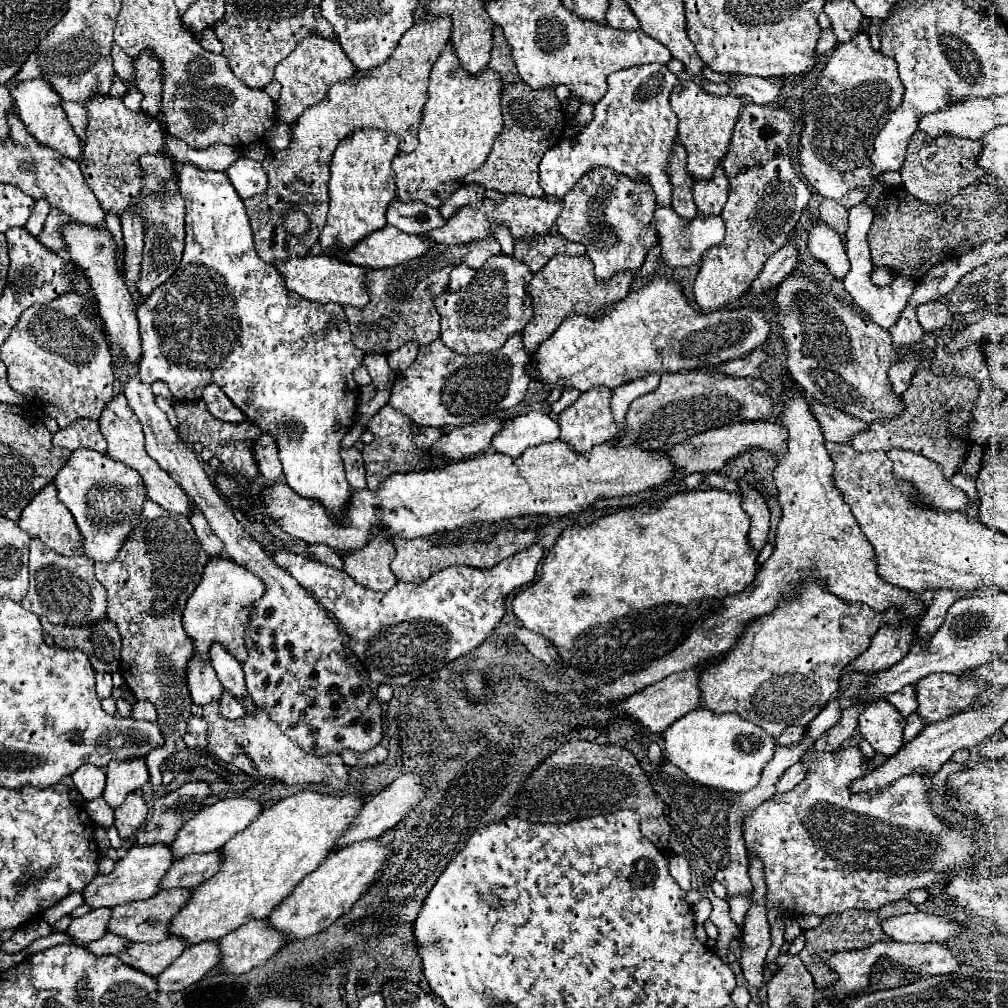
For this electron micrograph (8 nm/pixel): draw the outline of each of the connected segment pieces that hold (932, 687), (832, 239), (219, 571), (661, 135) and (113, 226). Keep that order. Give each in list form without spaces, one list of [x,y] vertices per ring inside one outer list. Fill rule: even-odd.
[[[927,675],[917,681],[917,713],[929,725],[939,723],[955,713],[961,713],[973,699],[991,685],[977,681],[963,681],[961,675]]]
[[[825,223],[815,225],[809,231],[809,251],[827,265],[829,273],[843,279],[849,271],[849,259],[839,235]]]
[[[217,555],[217,559],[209,559],[203,571],[203,577],[195,589],[195,593],[187,599],[183,611],[183,627],[187,635],[195,641],[195,651],[201,659],[209,659],[209,645],[213,641],[221,643],[231,655],[243,663],[247,659],[247,645],[245,645],[245,631],[249,623],[249,615],[253,603],[261,599],[265,593],[265,585],[257,575],[245,571],[241,565],[233,563],[229,557]]]
[[[659,63],[639,65],[639,67],[611,73],[607,77],[609,89],[607,89],[605,97],[593,109],[593,121],[575,137],[575,141],[564,140],[557,145],[559,151],[557,151],[557,147],[551,147],[543,155],[543,159],[539,163],[539,181],[541,181],[543,191],[547,195],[555,195],[555,197],[563,199],[587,171],[591,171],[595,167],[609,167],[613,171],[627,175],[633,181],[645,181],[657,195],[657,205],[671,207],[673,191],[671,191],[671,183],[669,183],[669,161],[671,161],[673,145],[677,143],[679,119],[669,105],[669,95],[671,95],[671,89],[675,87],[675,83],[677,83],[677,77],[665,65],[659,65]]]
[[[107,213],[105,215],[105,221],[107,229],[113,235],[114,241],[117,244],[117,246],[119,246],[116,255],[117,259],[119,262],[122,262],[124,257],[124,241],[120,219],[113,213]]]

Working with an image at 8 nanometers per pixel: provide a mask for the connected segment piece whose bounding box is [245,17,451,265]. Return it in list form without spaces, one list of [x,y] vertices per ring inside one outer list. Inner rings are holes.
[[[437,17],[413,25],[403,33],[397,49],[383,65],[365,73],[357,71],[353,79],[333,85],[321,103],[305,109],[291,127],[291,143],[287,149],[267,151],[261,163],[269,179],[267,189],[261,195],[245,199],[255,249],[265,263],[275,265],[291,257],[309,255],[319,243],[319,233],[323,231],[329,209],[329,165],[333,151],[341,141],[341,133],[349,137],[355,129],[381,129],[397,135],[399,151],[415,151],[419,145],[417,127],[421,123],[421,109],[427,97],[427,79],[439,53],[449,43],[449,33],[449,17]],[[285,211],[303,211],[307,215],[309,231],[303,237],[291,237],[285,227],[281,227]]]

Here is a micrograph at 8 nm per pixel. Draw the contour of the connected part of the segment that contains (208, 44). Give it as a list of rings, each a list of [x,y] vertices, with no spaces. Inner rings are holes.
[[[206,29],[200,34],[195,36],[198,41],[201,41],[201,45],[209,51],[213,51],[215,54],[221,54],[223,51],[223,45],[219,39],[217,39],[215,33],[211,29]]]

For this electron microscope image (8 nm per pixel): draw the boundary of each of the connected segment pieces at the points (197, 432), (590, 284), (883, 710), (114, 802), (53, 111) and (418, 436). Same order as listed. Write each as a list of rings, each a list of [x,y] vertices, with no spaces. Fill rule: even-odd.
[[[202,400],[192,401],[191,403],[175,402],[173,409],[179,419],[179,437],[187,443],[187,445],[193,445],[193,443],[203,443],[203,447],[211,449],[215,453],[215,457],[221,461],[221,465],[225,469],[231,469],[239,475],[243,475],[245,479],[249,477],[257,477],[259,475],[259,469],[257,469],[257,459],[253,455],[253,443],[257,437],[261,437],[261,429],[255,425],[255,423],[249,423],[249,421],[243,421],[243,423],[225,423],[225,421],[219,421],[215,419]]]
[[[555,255],[549,259],[549,263],[533,275],[533,281],[529,283],[529,293],[533,297],[533,319],[523,329],[523,345],[525,351],[533,357],[539,343],[549,339],[555,329],[571,315],[587,315],[587,317],[603,317],[607,315],[609,307],[615,301],[625,299],[629,285],[631,285],[633,273],[621,273],[611,277],[605,283],[599,283],[593,275],[593,263],[587,255],[583,257],[569,257],[569,255]]]
[[[881,699],[881,703],[865,707],[865,711],[859,715],[859,729],[877,753],[891,757],[903,745],[905,717],[901,717],[901,713],[895,711],[889,701]]]
[[[129,759],[129,761],[113,761],[105,769],[107,785],[103,791],[103,799],[111,809],[117,809],[127,793],[141,789],[149,775],[145,767],[145,759]]]
[[[43,79],[23,81],[11,91],[11,95],[15,99],[19,119],[25,123],[27,131],[37,139],[37,143],[41,143],[43,147],[53,147],[53,151],[59,151],[65,159],[73,159],[73,161],[79,159],[79,155],[81,155],[81,139],[69,127],[67,117],[61,111],[61,105],[59,105],[61,99],[55,95],[55,91],[49,87],[49,83],[45,83]]]
[[[387,405],[369,419],[367,429],[373,433],[373,441],[363,447],[363,463],[367,469],[367,487],[369,489],[377,489],[389,475],[395,475],[395,473],[433,469],[433,467],[451,463],[443,455],[439,455],[439,457],[429,455],[429,447],[433,447],[433,443],[437,443],[437,439],[441,439],[441,433],[443,433],[441,429],[429,427],[429,429],[419,431],[411,425],[411,421],[405,415],[401,415],[399,411],[387,407]]]

